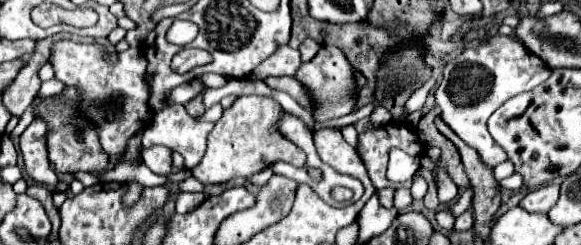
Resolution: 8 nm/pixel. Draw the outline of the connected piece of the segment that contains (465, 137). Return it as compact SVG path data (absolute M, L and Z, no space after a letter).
M495 34L487 38L487 44L463 50L455 58L451 58L443 70L443 76L445 78L441 86L435 90L435 102L441 110L443 122L465 144L477 150L485 166L495 168L497 164L507 160L507 152L491 138L487 130L489 116L509 98L521 92L531 92L533 88L543 84L551 76L551 70L545 66L543 60L539 60L539 56L523 48L519 40Z

